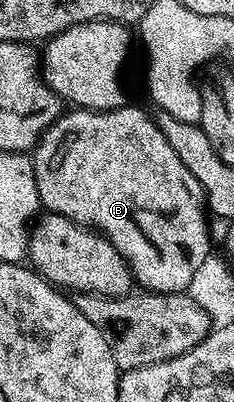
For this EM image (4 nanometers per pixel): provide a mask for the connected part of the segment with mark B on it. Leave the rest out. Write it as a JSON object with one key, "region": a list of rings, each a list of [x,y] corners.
{"region":[[[125,106],[112,108],[109,112],[68,111],[65,111],[50,125],[34,149],[36,185],[38,186],[41,205],[47,211],[57,212],[58,215],[70,218],[74,223],[83,224],[84,227],[93,229],[99,235],[106,237],[118,250],[118,254],[122,254],[122,258],[128,261],[128,269],[132,272],[132,279],[139,287],[141,284],[141,289],[162,293],[183,293],[185,290],[191,289],[192,279],[198,271],[198,266],[202,265],[202,262],[213,251],[212,244],[208,241],[209,217],[206,215],[204,191],[198,182],[198,178],[194,178],[194,174],[190,174],[190,170],[186,170],[186,165],[182,163],[182,158],[178,158],[178,154],[174,154],[174,150],[170,147],[170,142],[166,142],[166,134],[162,134],[162,130],[156,125],[155,119],[151,115],[147,116],[142,109]]]}

